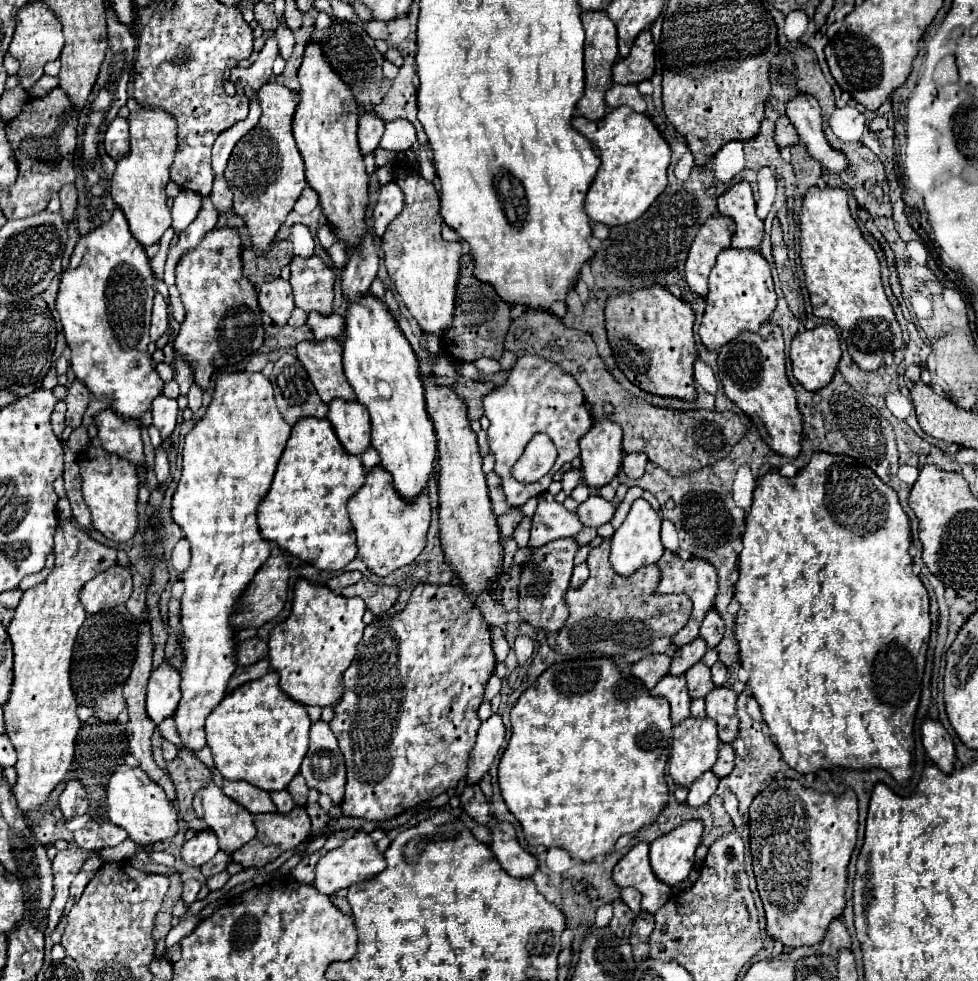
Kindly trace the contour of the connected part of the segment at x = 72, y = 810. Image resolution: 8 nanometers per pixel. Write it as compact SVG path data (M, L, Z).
M68 780L64 786L64 792L60 794L58 806L66 820L74 816L82 816L88 812L88 794L80 780Z

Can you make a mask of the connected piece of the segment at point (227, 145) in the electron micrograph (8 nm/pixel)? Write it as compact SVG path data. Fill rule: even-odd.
M254 94L252 100L250 100L250 114L246 120L242 120L240 124L234 124L232 128L228 128L228 132L222 132L218 138L216 138L216 144L214 144L214 150L212 150L212 166L216 170L216 176L224 174L224 168L226 168L226 162L232 154L232 148L236 146L236 142L248 134L260 120L260 104L258 104L258 96Z

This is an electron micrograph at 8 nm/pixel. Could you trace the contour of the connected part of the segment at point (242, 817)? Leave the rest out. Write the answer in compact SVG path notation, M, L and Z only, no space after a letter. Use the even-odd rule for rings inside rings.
M208 784L208 788L202 788L202 792L196 794L194 810L218 836L220 850L228 852L228 856L256 836L252 814L226 798L216 784Z

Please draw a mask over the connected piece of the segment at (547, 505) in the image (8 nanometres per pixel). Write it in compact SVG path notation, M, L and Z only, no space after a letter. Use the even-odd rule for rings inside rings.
M552 494L540 496L538 510L532 518L532 534L528 548L540 548L558 538L572 538L582 530L582 524L574 512L568 512L554 500Z

